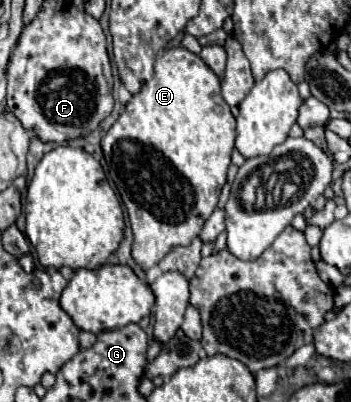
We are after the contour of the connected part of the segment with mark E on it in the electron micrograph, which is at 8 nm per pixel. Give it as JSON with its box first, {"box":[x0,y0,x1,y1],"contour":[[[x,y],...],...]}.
{"box":[101,48,235,268],"contour":[[[167,48],[155,62],[155,74],[129,100],[123,114],[103,136],[101,146],[109,176],[129,212],[133,228],[133,258],[143,268],[155,266],[173,246],[187,246],[197,238],[205,220],[213,214],[219,190],[225,184],[235,142],[235,118],[221,96],[215,72],[187,48]]]}

